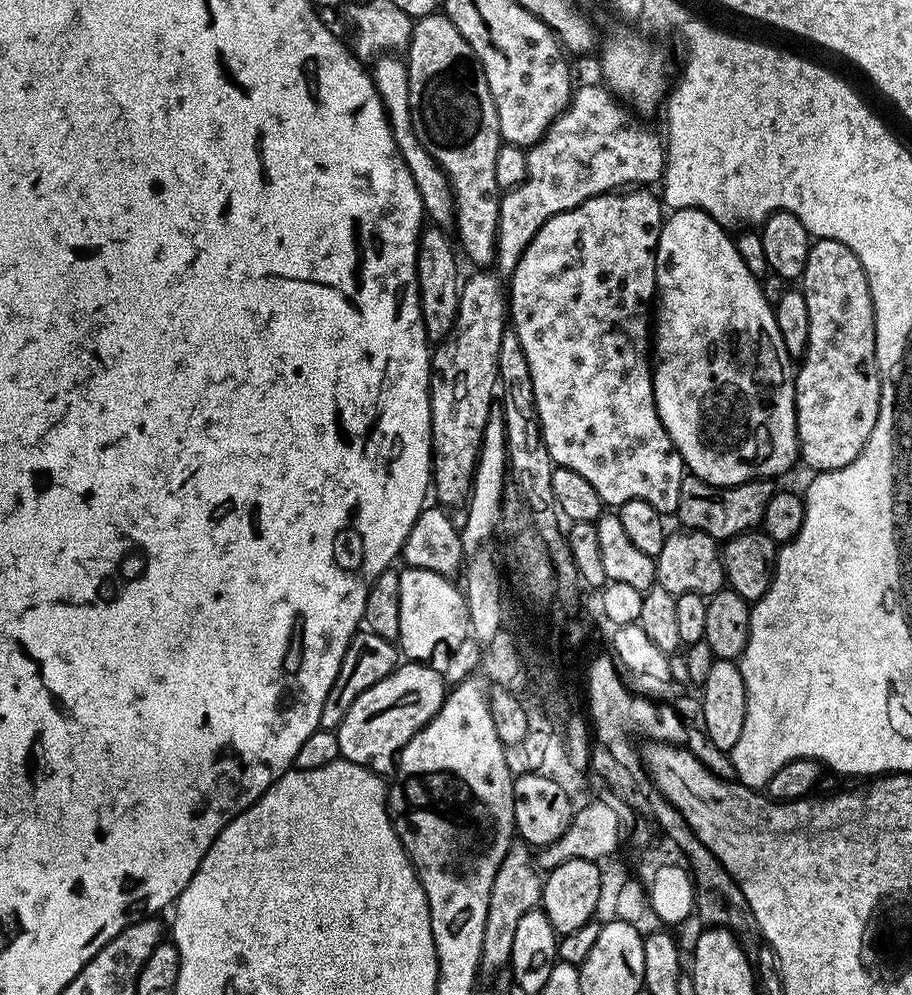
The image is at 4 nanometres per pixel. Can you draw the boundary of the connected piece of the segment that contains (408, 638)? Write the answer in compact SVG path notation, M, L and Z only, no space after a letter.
M405 567L400 572L400 593L398 594L398 622L400 639L398 648L409 661L428 662L443 644L455 646L469 639L470 627L468 603L465 593L452 585L449 577L425 568Z

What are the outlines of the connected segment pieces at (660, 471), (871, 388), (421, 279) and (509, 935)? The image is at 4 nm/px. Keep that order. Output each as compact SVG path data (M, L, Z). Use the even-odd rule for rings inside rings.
M617 190L607 192L605 196L595 196L586 202L582 202L576 208L572 208L568 212L563 212L557 216L552 216L542 226L542 230L538 230L538 234L534 234L534 238L526 246L526 250L520 255L518 266L510 277L510 328L516 333L516 337L522 342L522 350L526 354L526 362L530 366L530 378L534 382L534 402L538 410L538 418L540 419L540 429L542 430L542 438L546 442L546 450L550 450L550 458L553 464L574 470L577 474L582 474L582 478L586 478L586 482L590 482L590 486L594 486L594 490L598 490L601 501L605 505L613 504L619 506L630 502L631 500L645 500L650 502L650 506L654 506L654 510L658 510L661 514L675 513L678 506L678 498L680 497L680 487L686 475L684 460L677 454L674 442L670 438L670 434L666 434L666 426L662 426L662 422L658 418L658 410L654 402L654 390L652 389L652 374L654 371L653 361L650 359L650 312L648 316L648 307L653 307L656 291L656 247L658 246L658 238L660 231L666 219L665 209L662 207L662 200L659 195L656 196L652 190Z
M813 239L812 249L806 258L806 270L802 277L802 291L806 298L806 311L810 314L810 334L808 335L808 349L805 350L794 372L796 381L796 437L800 443L799 459L805 460L812 467L813 473L833 472L850 462L854 462L854 458L858 458L862 446L866 446L866 442L870 438L870 430L874 430L874 422L878 422L880 371L876 368L876 311L872 305L872 295L866 278L866 270L862 266L862 262L858 262L854 250L850 250L850 246L842 246L842 242Z
M435 226L425 227L421 231L420 245L416 255L416 277L420 291L422 322L429 341L432 342L445 340L456 327L456 315L458 315L458 302L462 287L462 275L460 276L460 268L456 265L456 256L458 257L457 249L447 231Z
M523 842L513 843L502 866L498 866L498 874L494 874L490 910L486 918L486 934L482 938L481 973L496 972L503 964L505 967L511 961L518 921L522 918L522 914L526 914L541 903L542 876L534 863L533 853L528 852L531 852L529 845Z

